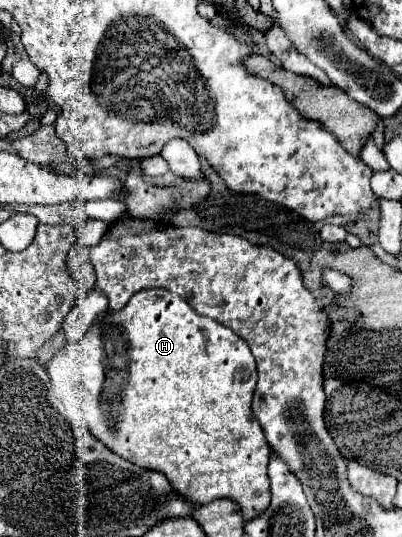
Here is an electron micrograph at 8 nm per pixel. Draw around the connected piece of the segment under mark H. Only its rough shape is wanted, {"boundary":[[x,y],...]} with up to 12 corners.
{"boundary":[[167,289],[47,363],[199,507],[269,507],[255,359]]}

